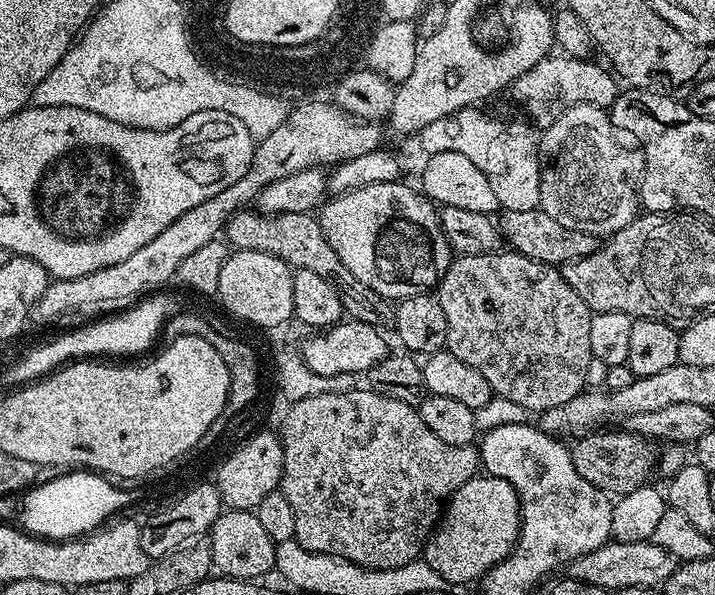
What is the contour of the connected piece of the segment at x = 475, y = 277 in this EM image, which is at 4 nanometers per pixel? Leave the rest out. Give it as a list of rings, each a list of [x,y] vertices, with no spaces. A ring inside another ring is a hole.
[[[497,250],[490,254],[474,254],[473,256],[456,256],[450,267],[446,270],[444,277],[438,285],[438,299],[443,312],[446,313],[446,326],[448,327],[447,351],[454,354],[454,358],[462,358],[466,366],[474,366],[486,382],[490,382],[493,393],[502,398],[510,398],[510,402],[518,402],[530,414],[539,414],[550,410],[554,406],[562,406],[570,402],[579,392],[585,391],[588,380],[588,367],[594,364],[592,351],[590,350],[590,322],[593,318],[593,311],[570,290],[566,278],[562,278],[559,267],[551,264],[543,264],[537,260],[526,258],[521,252],[511,250]]]

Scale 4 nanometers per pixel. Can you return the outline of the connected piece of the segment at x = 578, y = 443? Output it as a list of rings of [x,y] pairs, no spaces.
[[[597,430],[577,437],[569,452],[574,468],[586,482],[600,489],[609,496],[621,496],[633,493],[643,487],[658,464],[658,452],[655,445],[647,438],[627,430],[604,432]]]

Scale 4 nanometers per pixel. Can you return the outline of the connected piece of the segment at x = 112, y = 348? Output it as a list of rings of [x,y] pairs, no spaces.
[[[160,290],[155,294],[149,294],[133,303],[132,308],[128,308],[125,312],[120,312],[117,316],[108,316],[105,320],[96,320],[93,324],[88,324],[85,328],[76,328],[73,332],[68,332],[65,336],[57,338],[53,344],[40,344],[37,348],[32,348],[12,369],[8,372],[8,380],[12,386],[24,386],[29,382],[35,382],[51,373],[53,370],[59,369],[61,366],[67,365],[69,362],[79,361],[81,358],[136,358],[139,352],[144,352],[156,339],[161,339],[164,323],[171,316],[181,311],[182,304],[179,304],[172,296],[167,296],[167,291]]]

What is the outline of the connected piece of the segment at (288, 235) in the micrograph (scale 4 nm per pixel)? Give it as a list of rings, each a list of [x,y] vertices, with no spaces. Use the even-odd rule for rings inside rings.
[[[241,210],[228,219],[223,235],[233,249],[274,254],[274,258],[286,262],[293,270],[305,268],[326,278],[326,282],[330,282],[338,290],[345,313],[353,320],[379,325],[380,320],[393,319],[393,305],[385,297],[358,282],[358,278],[354,278],[354,274],[350,274],[346,266],[342,266],[338,254],[334,254],[330,242],[326,242],[326,234],[322,234],[319,219],[312,212],[269,216],[259,210]]]

